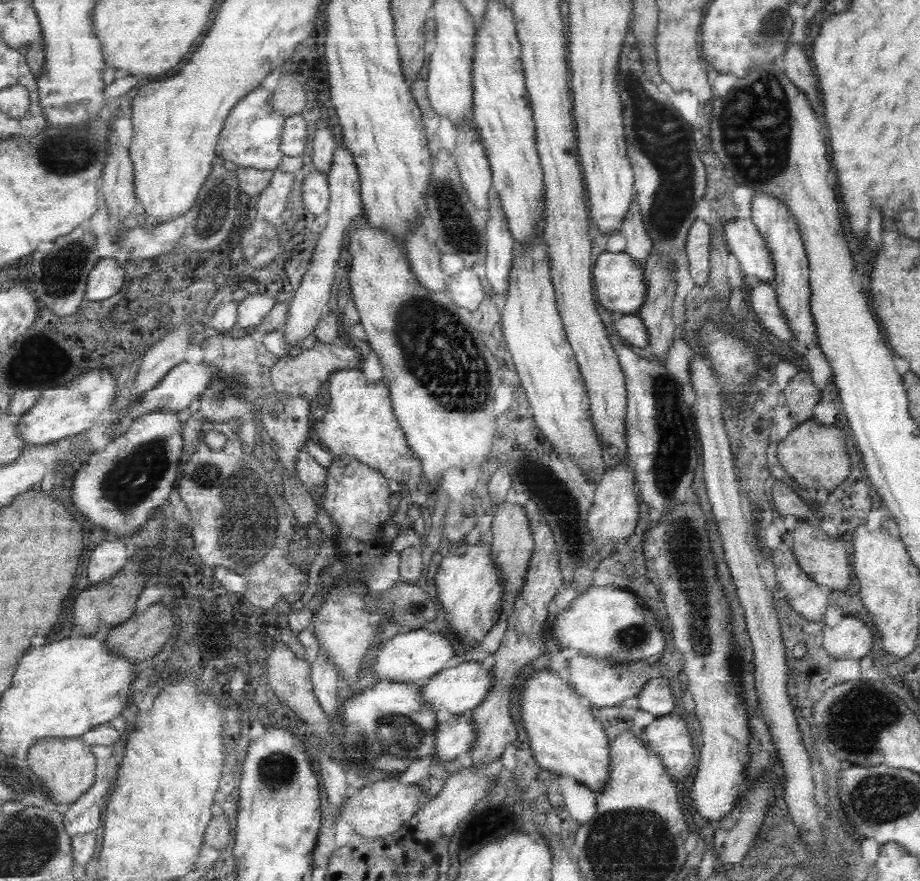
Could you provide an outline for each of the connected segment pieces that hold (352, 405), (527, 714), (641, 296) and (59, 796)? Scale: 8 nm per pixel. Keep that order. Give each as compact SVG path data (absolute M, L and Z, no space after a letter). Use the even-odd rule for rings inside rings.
M363 369L341 370L329 380L331 403L327 413L315 420L314 438L334 457L354 456L384 472L389 480L406 484L425 474L423 462L410 446L407 432L394 411L393 393L385 380L370 382Z
M548 669L530 674L520 691L520 714L532 757L542 771L570 776L600 794L610 778L610 746L600 721L568 681Z
M604 251L593 259L594 290L596 299L610 313L636 315L646 300L646 277L644 268L629 254Z
M82 737L40 740L29 751L29 764L33 772L42 778L42 785L50 789L55 808L62 812L78 803L97 784L98 758Z

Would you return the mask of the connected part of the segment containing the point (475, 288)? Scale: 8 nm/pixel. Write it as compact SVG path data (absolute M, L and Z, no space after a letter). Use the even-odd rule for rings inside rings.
M466 268L449 279L448 296L453 298L457 306L473 312L477 310L485 296L484 287L480 281L475 272Z

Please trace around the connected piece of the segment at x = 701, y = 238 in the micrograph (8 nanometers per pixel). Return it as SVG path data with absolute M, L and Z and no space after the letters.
M696 219L690 227L685 250L690 266L690 278L696 286L708 284L710 278L711 226L703 220Z

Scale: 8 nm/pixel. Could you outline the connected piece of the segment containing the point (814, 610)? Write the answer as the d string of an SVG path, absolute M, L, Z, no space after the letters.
M786 539L771 554L777 585L784 588L787 602L808 622L823 620L828 608L828 591L816 584L801 568Z

